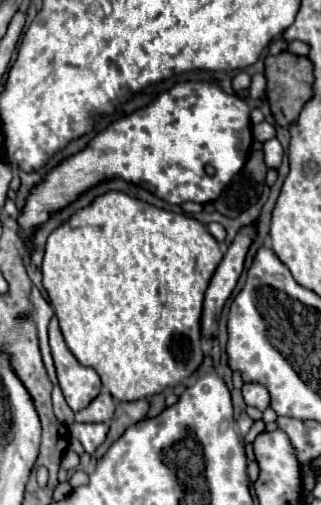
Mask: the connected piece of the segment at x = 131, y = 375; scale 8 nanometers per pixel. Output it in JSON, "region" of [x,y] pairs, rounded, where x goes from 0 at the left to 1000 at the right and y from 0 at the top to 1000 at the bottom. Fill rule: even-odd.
{"region":[[[343,378],[343,382],[318,386],[318,390],[299,390],[280,410],[243,418],[218,438],[206,438],[193,450],[181,450],[150,469],[143,505],[137,505],[137,521],[131,521],[131,549],[137,549],[131,556],[137,556],[137,572],[150,576],[168,620],[181,628],[181,636],[187,636],[187,651],[193,651],[193,663],[206,671],[206,683],[218,687],[231,707],[255,723],[299,731],[299,739],[312,743],[318,766],[330,766],[361,794],[430,794],[430,790],[505,778],[523,766],[548,766],[548,762],[573,758],[629,723],[636,695],[629,695],[623,632],[629,632],[636,580],[642,580],[642,572],[654,564],[654,552],[660,552],[660,545],[667,545],[685,517],[692,517],[692,493],[685,493],[679,477],[654,465],[642,446],[629,446],[604,430],[511,418],[511,414],[461,406],[461,402],[449,402],[436,394],[417,394],[405,386]]]}

